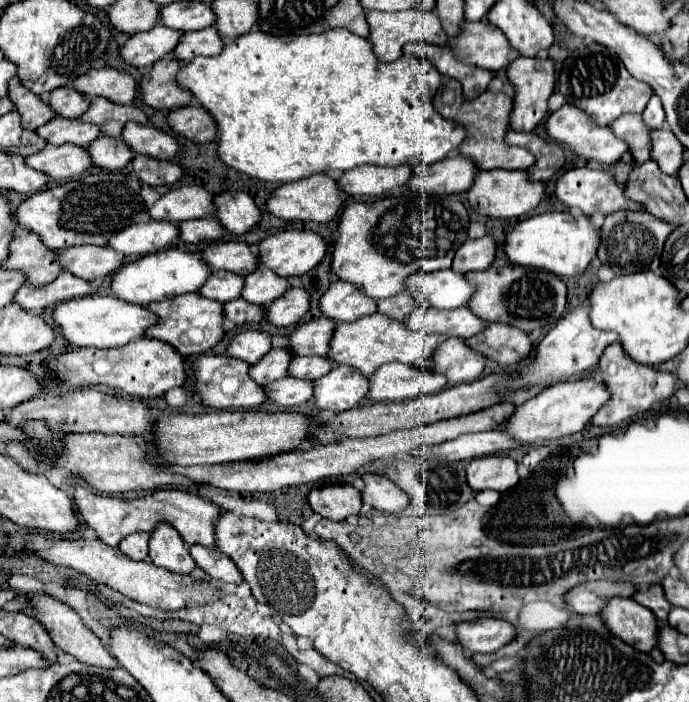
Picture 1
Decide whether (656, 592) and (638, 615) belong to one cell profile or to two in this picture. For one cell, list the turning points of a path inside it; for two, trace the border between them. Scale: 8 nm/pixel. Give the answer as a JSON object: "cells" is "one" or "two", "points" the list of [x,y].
{"cells":"two","points":[[633,598],[637,603],[651,610],[661,625]]}

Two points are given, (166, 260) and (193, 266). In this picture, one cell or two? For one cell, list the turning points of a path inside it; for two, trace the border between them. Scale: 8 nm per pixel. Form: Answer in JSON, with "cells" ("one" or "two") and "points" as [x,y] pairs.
{"cells":"one","points":[[191,270]]}

